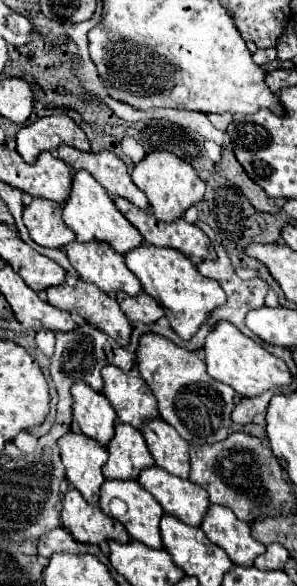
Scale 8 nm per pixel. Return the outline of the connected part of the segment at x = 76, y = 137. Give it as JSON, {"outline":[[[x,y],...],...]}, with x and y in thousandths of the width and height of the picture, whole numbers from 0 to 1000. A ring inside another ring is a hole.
{"outline":[[[229,195],[148,198],[94,215],[74,215],[54,229],[54,256],[88,276],[114,276],[135,259],[209,242],[269,256],[303,256],[283,222]]]}

